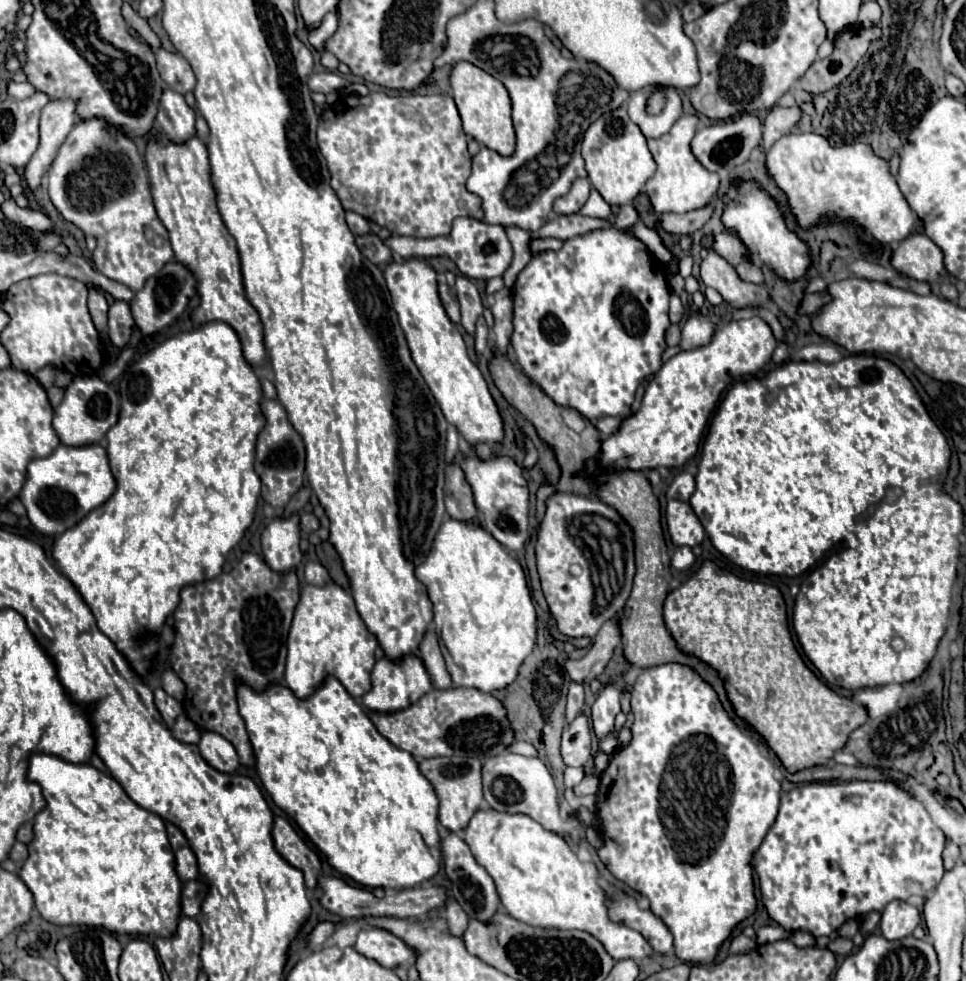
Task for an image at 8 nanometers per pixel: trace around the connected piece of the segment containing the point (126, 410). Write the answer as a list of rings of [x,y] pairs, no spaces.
[[[211,321],[193,331],[181,331],[181,333],[165,339],[163,343],[159,343],[155,349],[147,351],[137,363],[133,363],[123,373],[121,383],[119,383],[119,395],[121,395],[119,421],[107,433],[107,441],[109,441],[107,455],[109,455],[111,471],[117,479],[117,489],[107,503],[93,509],[81,523],[77,523],[69,531],[65,531],[59,539],[55,539],[53,557],[57,561],[59,571],[77,587],[83,601],[93,611],[93,615],[97,619],[97,627],[101,627],[101,631],[117,645],[117,649],[129,659],[133,669],[145,677],[159,651],[159,639],[157,639],[159,633],[157,631],[165,623],[167,615],[171,615],[173,609],[177,607],[181,587],[217,577],[221,573],[227,553],[241,541],[245,529],[253,521],[253,515],[257,509],[257,497],[259,497],[259,489],[261,489],[261,479],[257,479],[257,473],[253,471],[253,459],[255,459],[253,455],[255,455],[257,435],[259,435],[261,427],[265,425],[265,415],[261,411],[263,391],[261,391],[259,377],[255,375],[249,361],[243,357],[239,335],[233,331],[231,325],[227,325],[223,321]]]

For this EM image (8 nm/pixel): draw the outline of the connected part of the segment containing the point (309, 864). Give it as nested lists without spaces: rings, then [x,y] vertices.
[[[277,817],[273,823],[273,841],[275,849],[283,859],[287,859],[293,867],[301,869],[305,875],[305,885],[309,889],[319,887],[321,877],[321,859],[319,855],[303,841],[303,837],[291,827],[291,823],[283,817]]]

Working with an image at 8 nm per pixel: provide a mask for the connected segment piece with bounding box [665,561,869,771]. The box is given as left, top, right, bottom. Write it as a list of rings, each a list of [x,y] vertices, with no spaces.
[[[705,561],[689,581],[667,595],[665,625],[683,653],[697,655],[719,671],[735,713],[757,729],[789,771],[827,765],[847,745],[849,735],[869,719],[865,705],[837,695],[805,665],[791,639],[785,599],[773,585],[739,579],[733,573],[721,571],[713,561]]]

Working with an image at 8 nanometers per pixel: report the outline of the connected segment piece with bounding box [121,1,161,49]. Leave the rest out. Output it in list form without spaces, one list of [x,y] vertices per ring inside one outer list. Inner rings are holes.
[[[125,1],[123,3],[123,7],[121,7],[121,15],[123,15],[123,19],[153,47],[153,49],[159,49],[161,47],[161,43],[159,43],[159,39],[157,39],[157,35],[151,31],[151,27],[147,25],[147,21],[145,19],[141,19],[135,11],[133,11],[133,7],[131,7],[131,3],[129,1]]]

